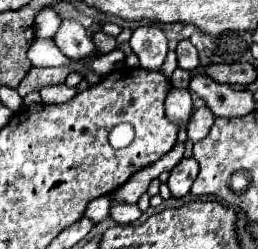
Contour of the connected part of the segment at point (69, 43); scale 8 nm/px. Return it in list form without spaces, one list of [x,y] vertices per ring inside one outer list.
[[[62,20],[60,28],[54,36],[54,42],[60,48],[60,52],[64,56],[68,56],[70,60],[78,60],[78,58],[86,58],[86,56],[94,54],[92,36],[76,20]]]

